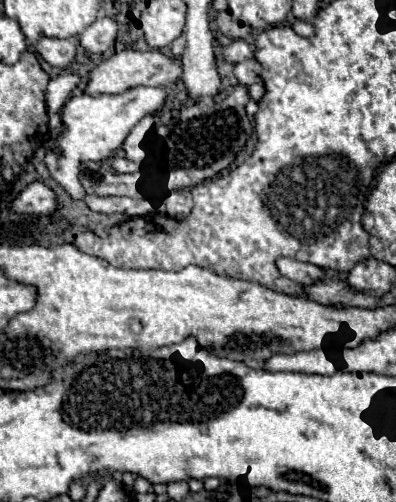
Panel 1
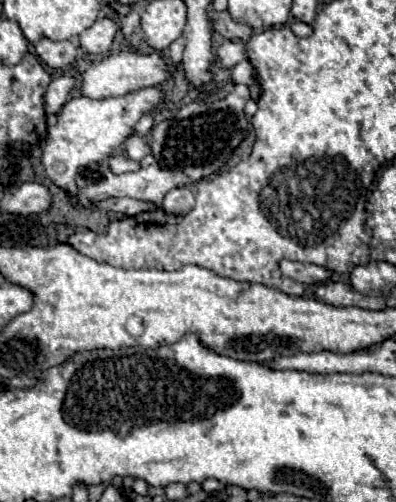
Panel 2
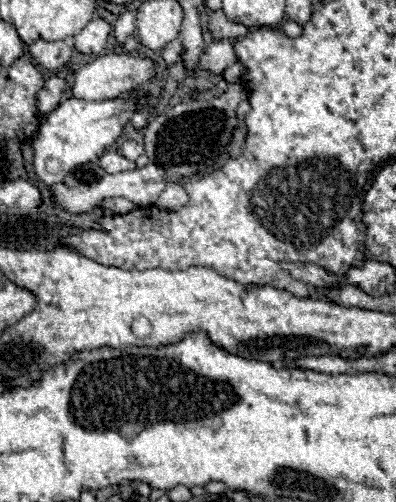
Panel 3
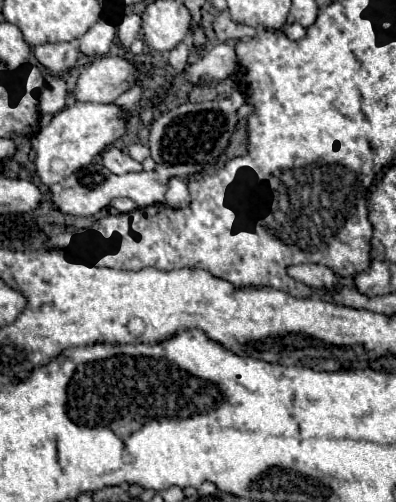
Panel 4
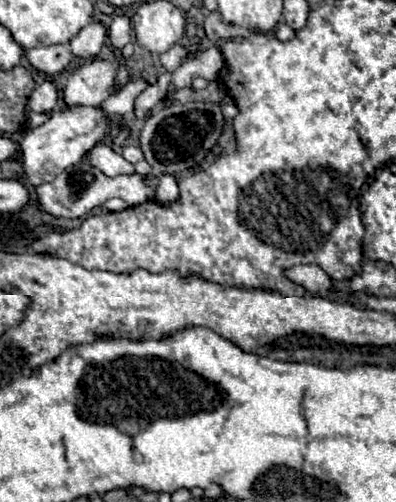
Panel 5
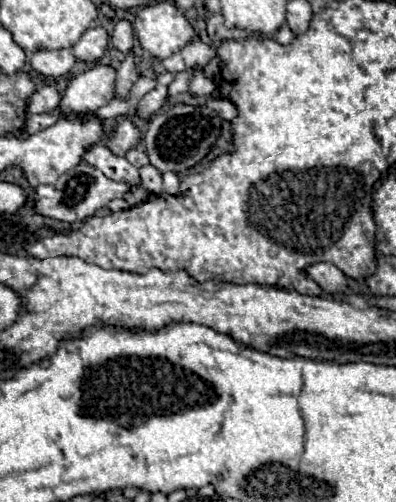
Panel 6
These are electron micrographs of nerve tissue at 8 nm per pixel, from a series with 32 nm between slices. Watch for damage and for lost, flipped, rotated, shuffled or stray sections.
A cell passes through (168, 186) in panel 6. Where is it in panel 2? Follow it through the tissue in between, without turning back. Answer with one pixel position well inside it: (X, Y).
(180, 199)

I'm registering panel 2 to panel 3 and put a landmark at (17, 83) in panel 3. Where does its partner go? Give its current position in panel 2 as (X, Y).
(23, 84)

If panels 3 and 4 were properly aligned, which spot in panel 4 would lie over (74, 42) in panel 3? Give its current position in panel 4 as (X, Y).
(80, 43)

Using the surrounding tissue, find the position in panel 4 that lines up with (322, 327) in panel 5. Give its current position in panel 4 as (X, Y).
(314, 327)

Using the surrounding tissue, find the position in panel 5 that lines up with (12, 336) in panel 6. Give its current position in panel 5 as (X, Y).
(15, 339)

